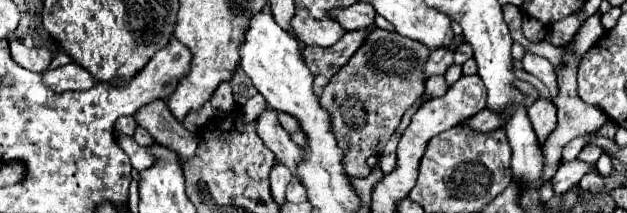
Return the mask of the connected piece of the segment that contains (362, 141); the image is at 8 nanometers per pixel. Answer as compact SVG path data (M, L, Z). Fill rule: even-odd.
M376 28L324 88L320 102L332 114L332 130L338 146L344 150L344 166L350 176L364 178L370 174L366 164L368 156L382 154L384 144L390 140L404 112L422 96L426 82L422 68L428 54L430 50L424 44Z

